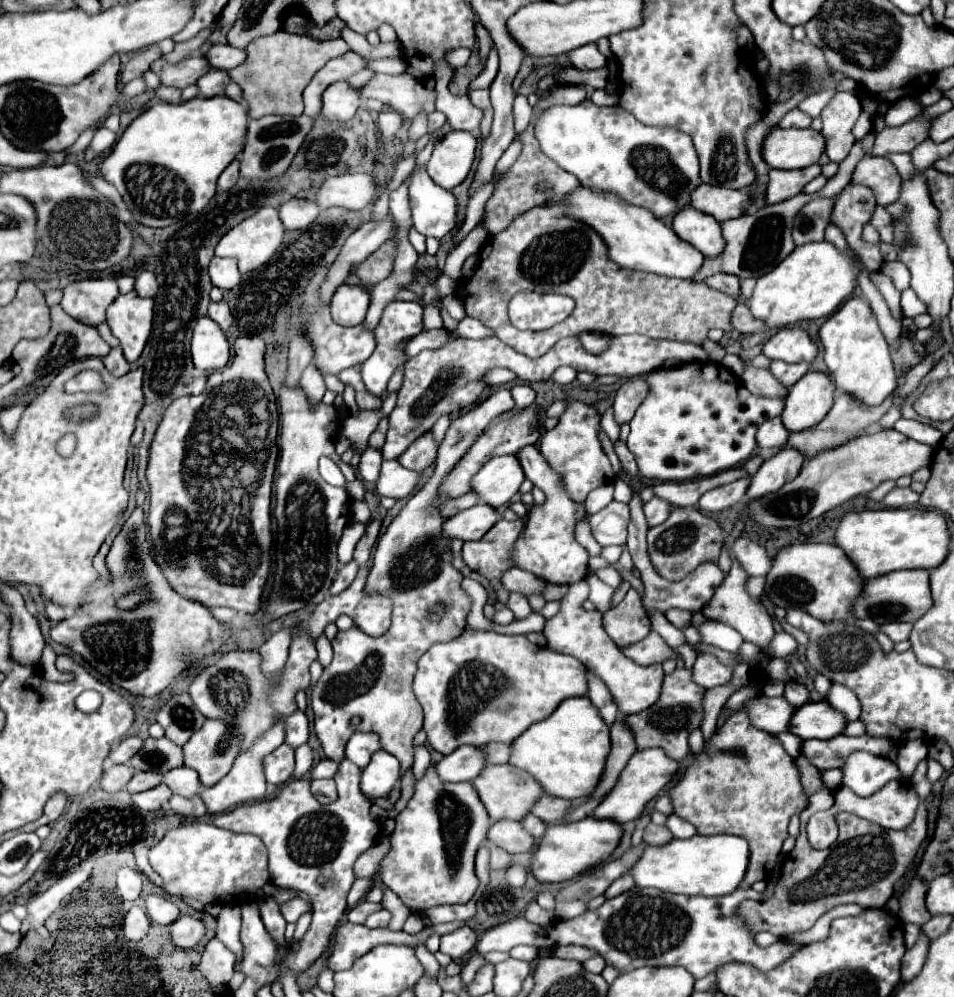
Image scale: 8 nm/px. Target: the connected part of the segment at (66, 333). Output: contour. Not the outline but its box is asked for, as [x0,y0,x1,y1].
[4,306,110,398]

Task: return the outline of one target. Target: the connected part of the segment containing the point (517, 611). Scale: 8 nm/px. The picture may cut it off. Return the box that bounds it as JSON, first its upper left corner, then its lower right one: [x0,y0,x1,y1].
[508,592,532,620]

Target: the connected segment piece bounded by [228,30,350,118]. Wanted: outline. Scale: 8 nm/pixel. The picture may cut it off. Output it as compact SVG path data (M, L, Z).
M278 30L276 34L262 36L254 40L246 48L246 60L230 70L230 78L242 88L242 98L248 102L248 110L252 118L260 118L266 114L290 114L298 116L304 110L302 92L312 80L312 76L332 58L350 52L350 46L342 40L312 40L306 36L290 34Z

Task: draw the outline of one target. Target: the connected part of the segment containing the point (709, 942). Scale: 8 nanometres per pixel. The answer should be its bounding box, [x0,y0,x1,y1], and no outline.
[476,888,802,978]

